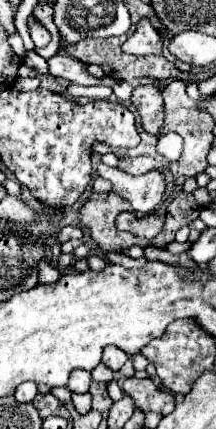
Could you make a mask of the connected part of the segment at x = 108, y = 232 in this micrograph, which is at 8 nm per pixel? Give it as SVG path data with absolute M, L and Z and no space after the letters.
M91 194L79 212L81 228L87 228L101 252L123 252L123 232L115 228L115 218L123 211L133 211L130 203L117 194Z

